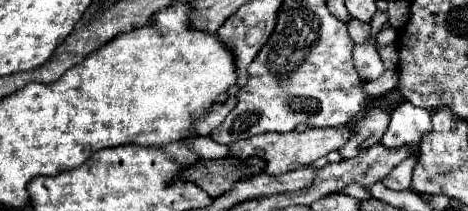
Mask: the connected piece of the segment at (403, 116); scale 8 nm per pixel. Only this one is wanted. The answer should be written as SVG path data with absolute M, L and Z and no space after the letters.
M411 102L399 104L393 114L389 128L383 136L383 144L387 148L397 148L397 146L411 146L415 148L413 154L419 154L419 142L423 132L429 132L431 128L431 114L429 110L421 110L413 106Z

